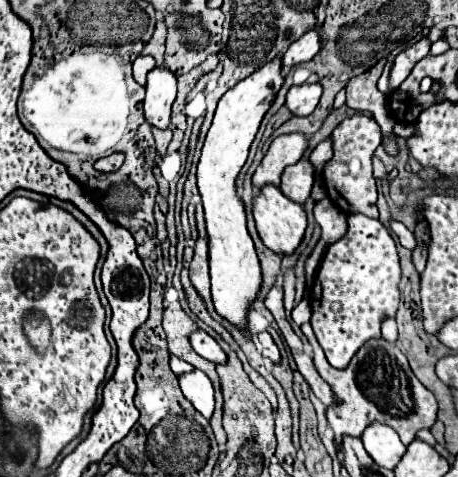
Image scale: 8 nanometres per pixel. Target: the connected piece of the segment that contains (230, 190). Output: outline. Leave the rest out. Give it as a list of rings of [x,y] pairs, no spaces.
[[[275,56],[263,68],[227,90],[219,100],[213,124],[207,132],[201,160],[197,166],[197,186],[203,198],[207,234],[209,234],[209,266],[211,266],[211,294],[215,310],[231,324],[247,326],[247,306],[255,300],[261,288],[261,268],[255,254],[253,240],[247,232],[245,208],[235,192],[235,178],[247,160],[249,146],[259,130],[259,124],[271,108],[279,88],[283,86],[281,56]]]

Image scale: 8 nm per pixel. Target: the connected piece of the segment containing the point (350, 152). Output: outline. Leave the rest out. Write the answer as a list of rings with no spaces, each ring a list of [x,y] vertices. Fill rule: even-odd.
[[[355,114],[351,118],[345,118],[335,130],[333,130],[333,158],[327,162],[323,172],[323,186],[327,190],[327,196],[333,198],[333,204],[339,206],[345,214],[375,214],[375,202],[377,202],[377,188],[371,168],[371,158],[375,148],[381,144],[381,128],[375,128],[377,122],[371,116]]]

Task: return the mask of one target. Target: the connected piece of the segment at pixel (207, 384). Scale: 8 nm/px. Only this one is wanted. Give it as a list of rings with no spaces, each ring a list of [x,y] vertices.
[[[193,370],[179,376],[179,386],[181,386],[183,396],[195,406],[195,410],[201,412],[207,420],[211,420],[213,406],[215,406],[211,380],[203,372]]]

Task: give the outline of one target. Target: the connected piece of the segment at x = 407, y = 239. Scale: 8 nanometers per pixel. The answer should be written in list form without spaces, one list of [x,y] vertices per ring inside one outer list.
[[[391,220],[391,228],[393,228],[393,232],[397,234],[397,238],[399,238],[399,242],[401,242],[401,246],[403,248],[407,248],[407,250],[413,250],[415,246],[417,246],[417,240],[415,240],[415,236],[413,236],[413,232],[409,232],[401,222],[395,222],[395,220]]]

